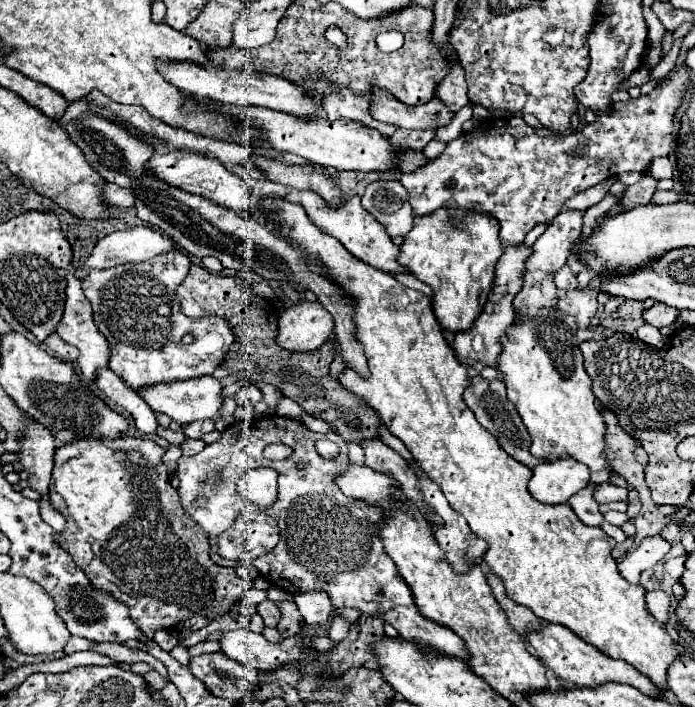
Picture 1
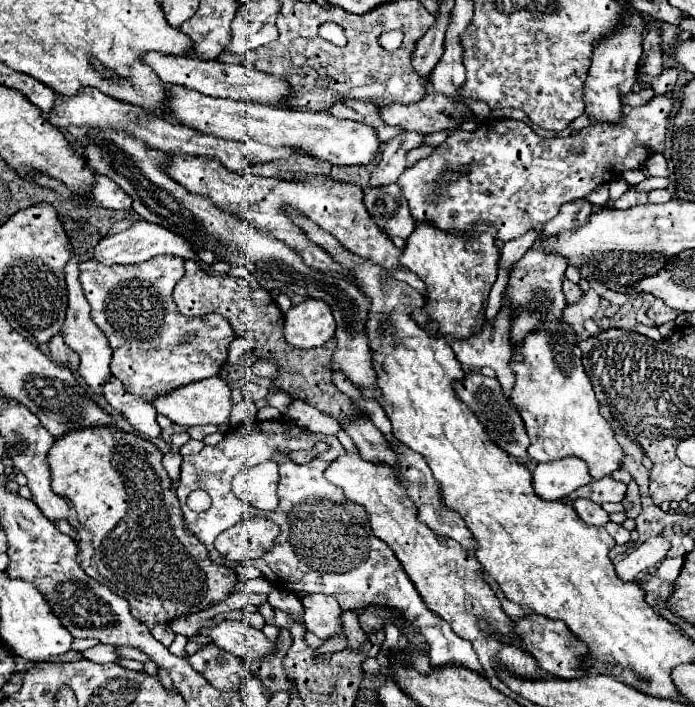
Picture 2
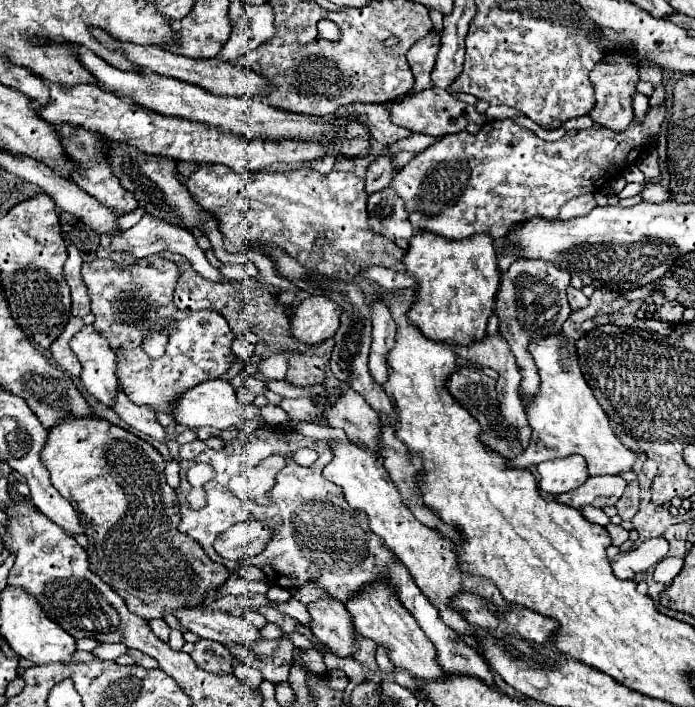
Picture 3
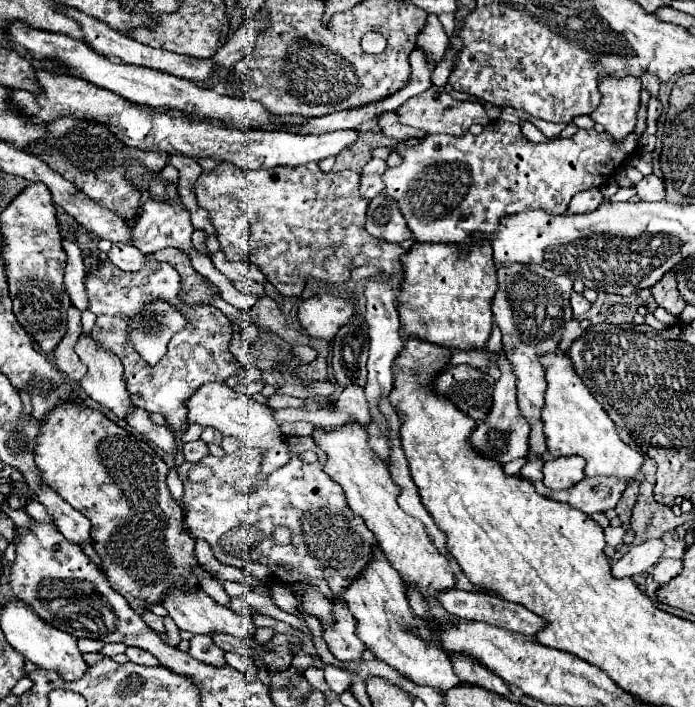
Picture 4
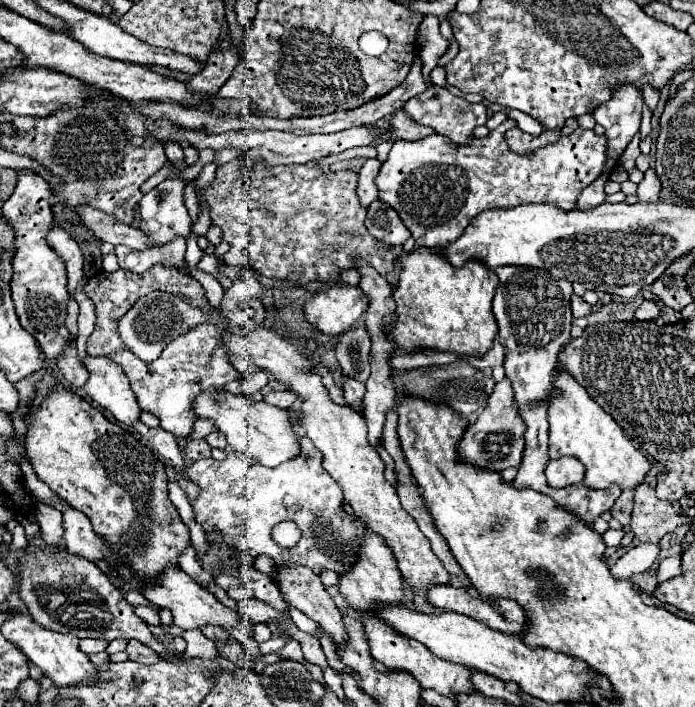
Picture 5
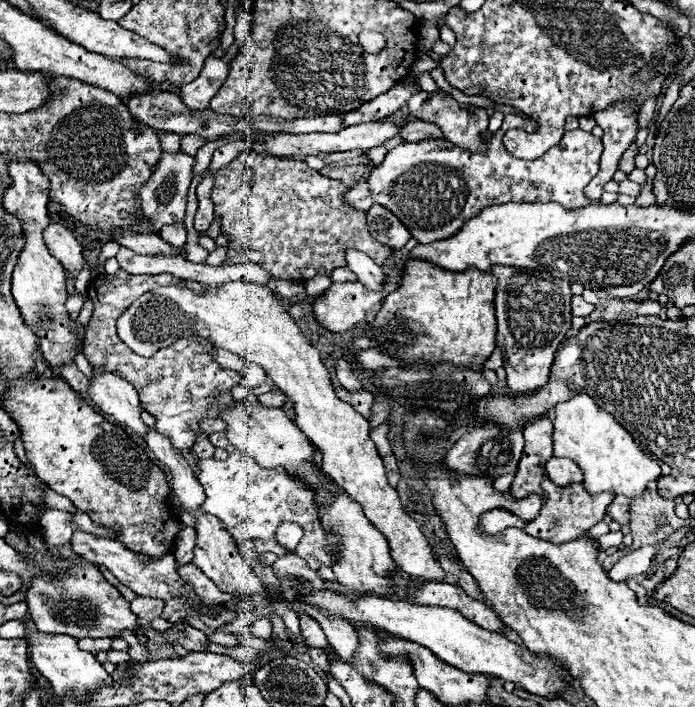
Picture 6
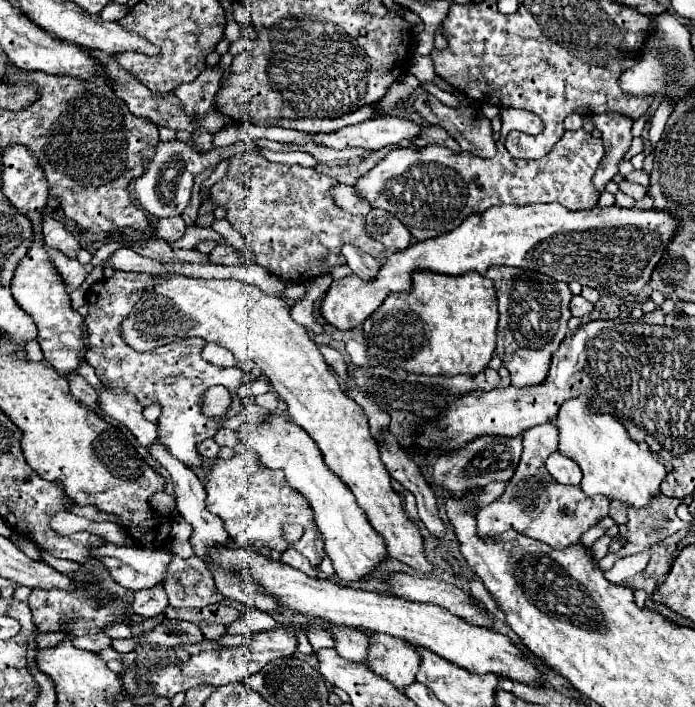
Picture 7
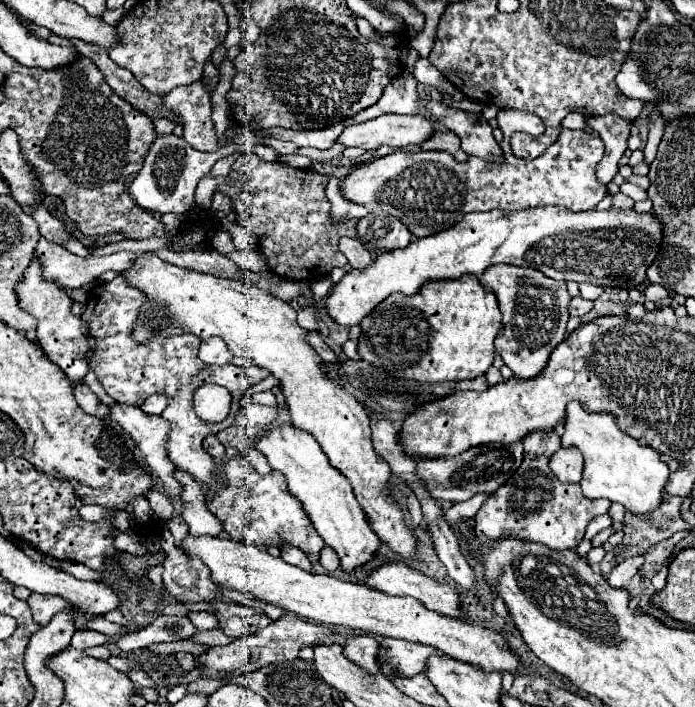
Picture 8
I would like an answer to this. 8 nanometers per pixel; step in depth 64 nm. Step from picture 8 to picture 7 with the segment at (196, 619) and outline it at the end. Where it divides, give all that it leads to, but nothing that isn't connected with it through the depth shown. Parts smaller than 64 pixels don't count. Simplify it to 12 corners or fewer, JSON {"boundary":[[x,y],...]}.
{"boundary":[[200,622],[198,628],[208,638],[226,634],[222,624]]}

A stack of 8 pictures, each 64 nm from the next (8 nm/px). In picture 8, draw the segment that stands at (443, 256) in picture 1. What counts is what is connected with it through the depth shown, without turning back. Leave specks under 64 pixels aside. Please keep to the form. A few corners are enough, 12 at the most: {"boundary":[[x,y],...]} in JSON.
{"boundary":[[478,278],[392,294],[358,354],[402,380],[486,374],[502,314]]}

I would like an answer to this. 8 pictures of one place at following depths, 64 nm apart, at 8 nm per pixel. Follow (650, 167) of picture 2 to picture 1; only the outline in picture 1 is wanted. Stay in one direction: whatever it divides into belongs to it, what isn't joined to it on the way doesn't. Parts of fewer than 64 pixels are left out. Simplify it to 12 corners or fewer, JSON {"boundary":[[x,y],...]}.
{"boundary":[[656,158],[650,164],[650,176],[672,178],[668,158]]}

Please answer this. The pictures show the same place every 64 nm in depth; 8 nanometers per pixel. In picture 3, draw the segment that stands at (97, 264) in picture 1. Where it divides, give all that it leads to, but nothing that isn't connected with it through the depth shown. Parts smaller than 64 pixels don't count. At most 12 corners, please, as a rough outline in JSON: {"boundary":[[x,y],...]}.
{"boundary":[[144,214],[134,228],[97,248],[136,258],[162,250],[178,252],[212,282],[220,270],[208,262],[194,234],[168,220]]}

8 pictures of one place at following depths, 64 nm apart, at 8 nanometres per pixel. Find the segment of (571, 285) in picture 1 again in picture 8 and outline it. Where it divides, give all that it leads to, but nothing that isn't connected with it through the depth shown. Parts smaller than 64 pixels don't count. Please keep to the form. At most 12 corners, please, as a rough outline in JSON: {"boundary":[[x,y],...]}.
{"boundary":[[576,296],[570,302],[570,316],[584,316],[592,302]]}

